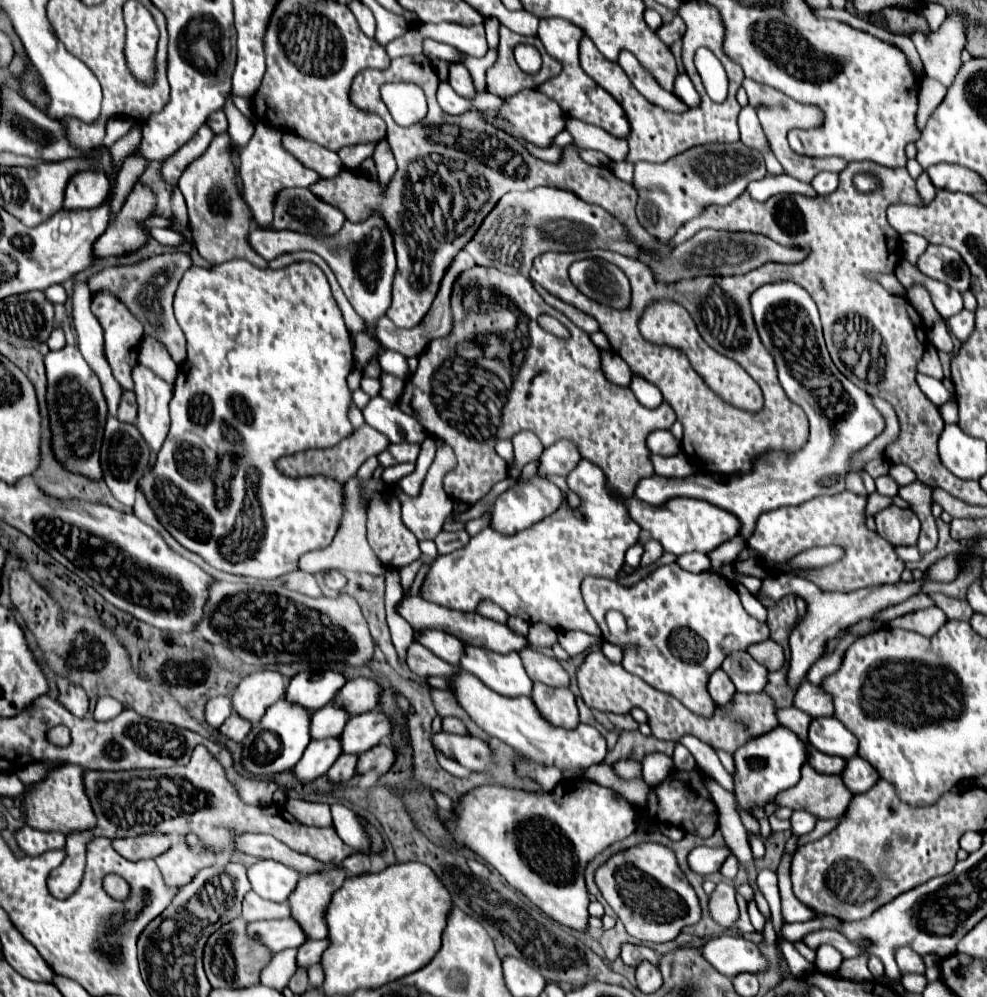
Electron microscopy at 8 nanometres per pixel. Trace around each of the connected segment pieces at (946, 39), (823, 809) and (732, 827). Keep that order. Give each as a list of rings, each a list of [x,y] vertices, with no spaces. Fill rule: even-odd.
[[[961,14],[947,16],[937,32],[913,32],[911,40],[921,56],[925,74],[939,80],[945,86],[951,86],[959,68],[961,52],[965,50],[967,20]]]
[[[807,764],[803,766],[801,780],[793,788],[777,794],[775,800],[779,806],[807,810],[817,818],[837,818],[847,810],[851,798],[853,792],[845,786],[843,778],[821,774]]]
[[[707,780],[707,786],[709,786],[707,790],[709,790],[713,802],[719,806],[719,830],[721,830],[727,846],[733,848],[735,856],[745,866],[749,884],[754,890],[757,906],[768,920],[771,918],[769,905],[756,885],[757,870],[753,863],[754,858],[751,854],[751,848],[749,848],[749,842],[747,842],[747,830],[743,828],[741,818],[735,812],[735,796],[731,792],[727,792],[725,788],[721,788],[715,780]]]

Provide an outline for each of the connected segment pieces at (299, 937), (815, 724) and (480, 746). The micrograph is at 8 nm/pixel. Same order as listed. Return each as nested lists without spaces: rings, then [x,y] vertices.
[[[293,918],[251,922],[247,930],[251,930],[253,938],[259,938],[259,942],[267,944],[271,952],[281,952],[285,948],[299,948],[303,946],[303,942],[307,942],[307,934]]]
[[[835,716],[829,718],[815,718],[809,728],[809,742],[813,748],[835,754],[841,758],[853,758],[857,754],[857,738],[845,728],[841,720]]]
[[[439,732],[433,736],[435,748],[439,748],[445,756],[455,758],[459,764],[463,764],[469,770],[485,770],[491,766],[491,752],[489,746],[483,744],[483,740],[473,736],[461,736],[461,734],[449,734]]]

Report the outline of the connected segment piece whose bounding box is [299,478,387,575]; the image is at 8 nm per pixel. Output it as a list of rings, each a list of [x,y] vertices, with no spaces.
[[[351,478],[345,482],[345,504],[343,504],[343,526],[339,528],[339,534],[335,536],[335,542],[331,542],[331,546],[323,548],[323,550],[313,550],[303,554],[303,558],[299,560],[299,568],[311,574],[317,574],[321,570],[329,570],[335,568],[339,572],[366,572],[372,575],[384,575],[385,566],[377,558],[370,547],[367,547],[366,538],[366,522],[367,522],[367,506],[371,496],[379,492],[379,494],[387,494],[387,484],[383,480],[375,480],[369,478],[363,484],[357,478]]]

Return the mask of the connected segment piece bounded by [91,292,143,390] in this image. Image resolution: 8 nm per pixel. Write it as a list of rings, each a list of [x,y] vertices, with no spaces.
[[[105,292],[95,294],[91,300],[91,310],[105,330],[105,354],[111,364],[113,376],[125,390],[131,390],[131,370],[137,364],[137,348],[143,338],[143,324],[135,320],[135,316],[131,316],[131,312],[123,306],[123,302],[119,302],[113,294]]]

